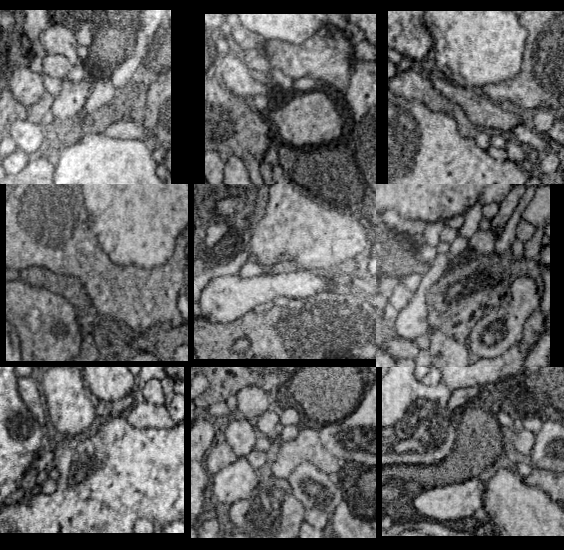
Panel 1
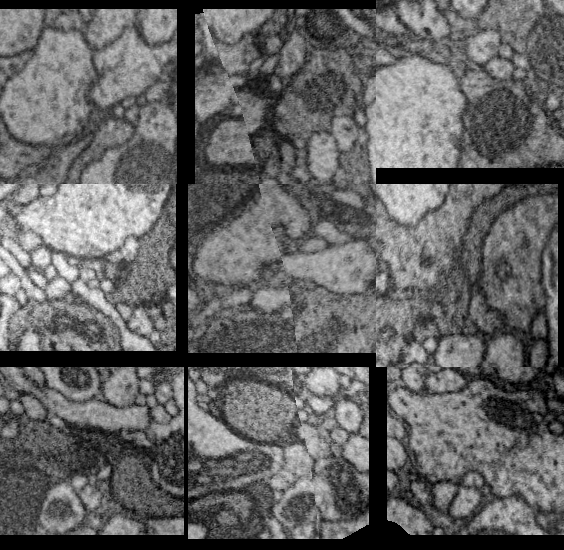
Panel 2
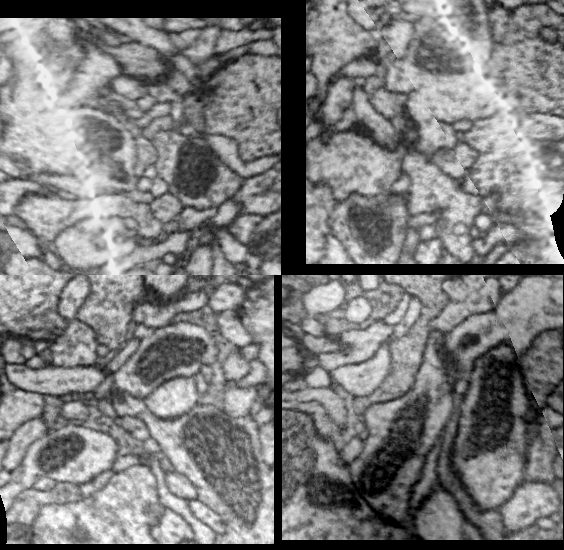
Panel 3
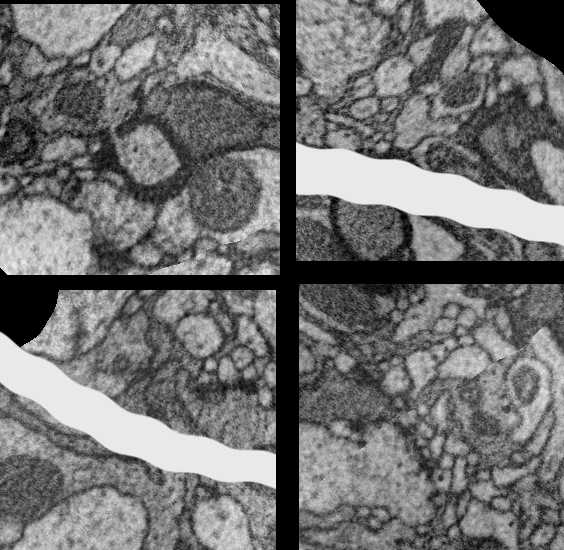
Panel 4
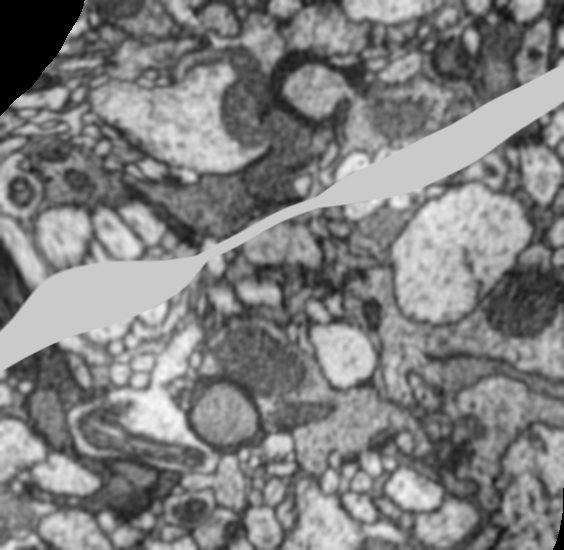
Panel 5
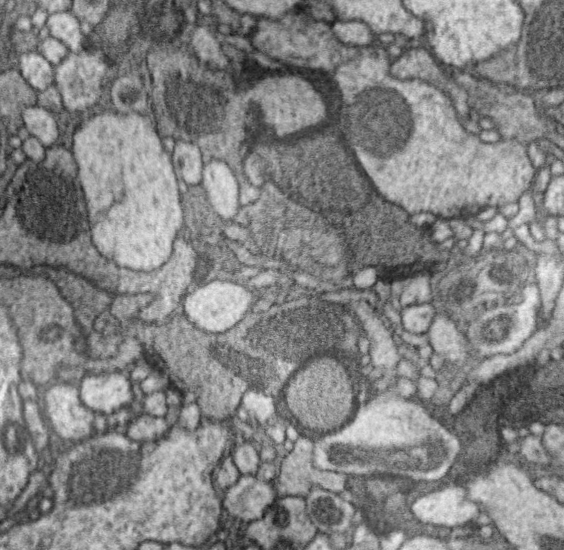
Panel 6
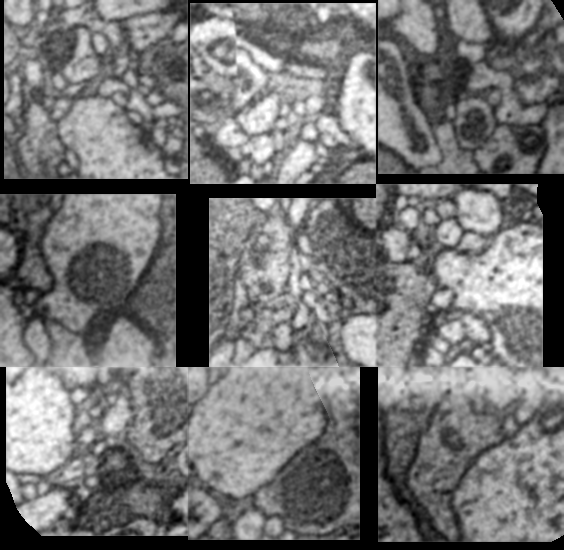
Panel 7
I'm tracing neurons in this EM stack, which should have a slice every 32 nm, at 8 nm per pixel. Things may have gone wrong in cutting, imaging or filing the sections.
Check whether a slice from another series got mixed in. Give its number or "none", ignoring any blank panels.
3

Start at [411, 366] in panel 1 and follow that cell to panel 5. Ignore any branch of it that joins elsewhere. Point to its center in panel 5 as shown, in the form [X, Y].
[142, 364]

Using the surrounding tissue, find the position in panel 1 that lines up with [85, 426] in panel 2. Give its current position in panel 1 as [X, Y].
[513, 371]

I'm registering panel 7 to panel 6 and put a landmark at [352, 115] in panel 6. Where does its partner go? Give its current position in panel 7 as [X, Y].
[107, 297]

